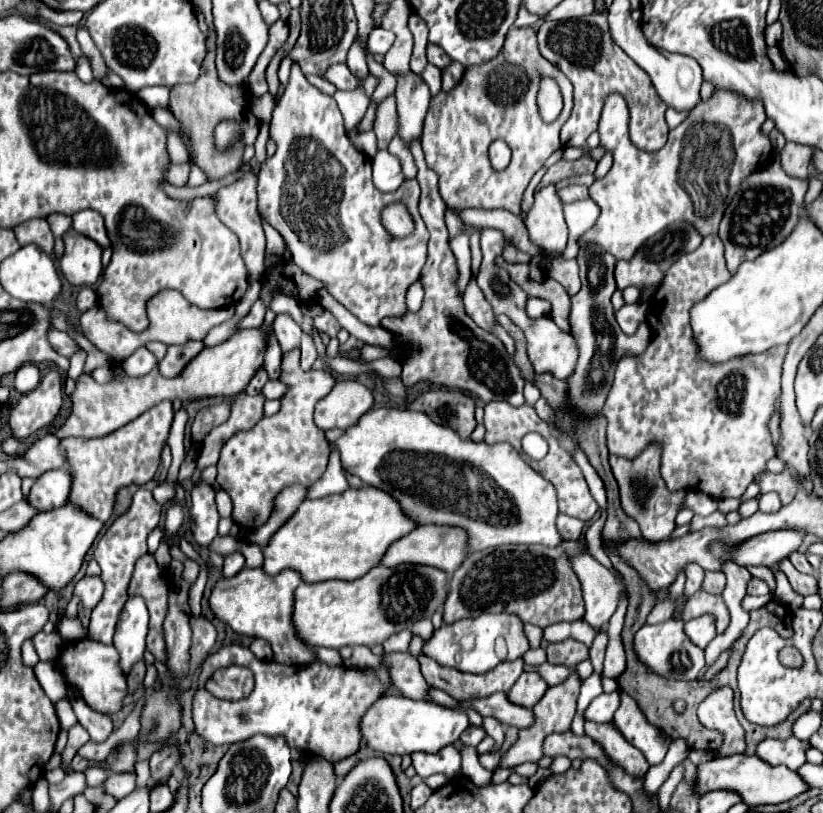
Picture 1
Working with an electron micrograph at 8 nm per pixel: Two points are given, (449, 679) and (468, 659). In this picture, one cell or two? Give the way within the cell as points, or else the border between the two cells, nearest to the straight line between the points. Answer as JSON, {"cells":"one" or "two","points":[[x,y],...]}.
{"cells":"two","points":[[422,654],[430,656],[430,659],[435,659],[442,667],[454,668],[471,674],[484,674],[496,668],[501,662],[508,661]]}

